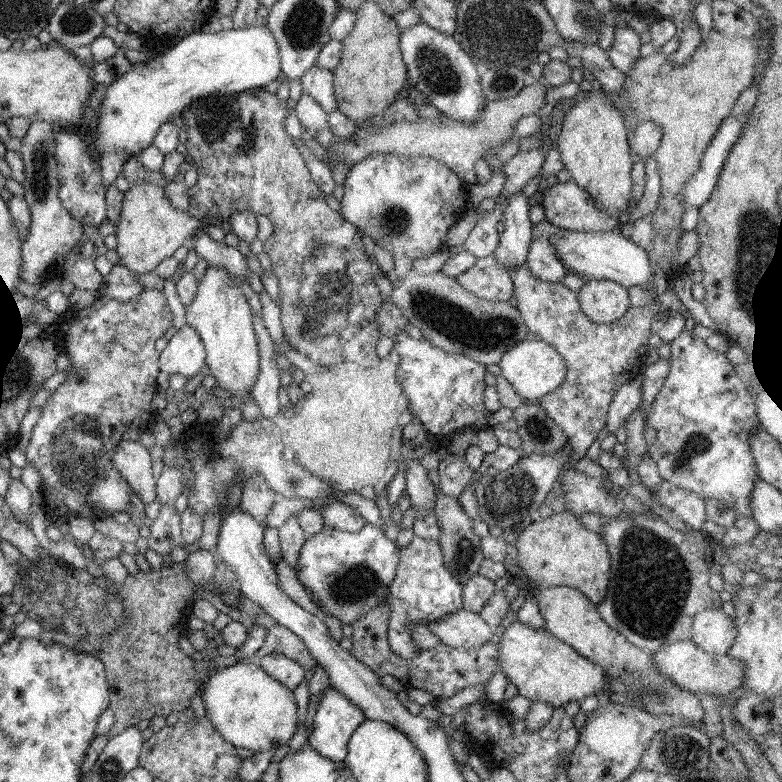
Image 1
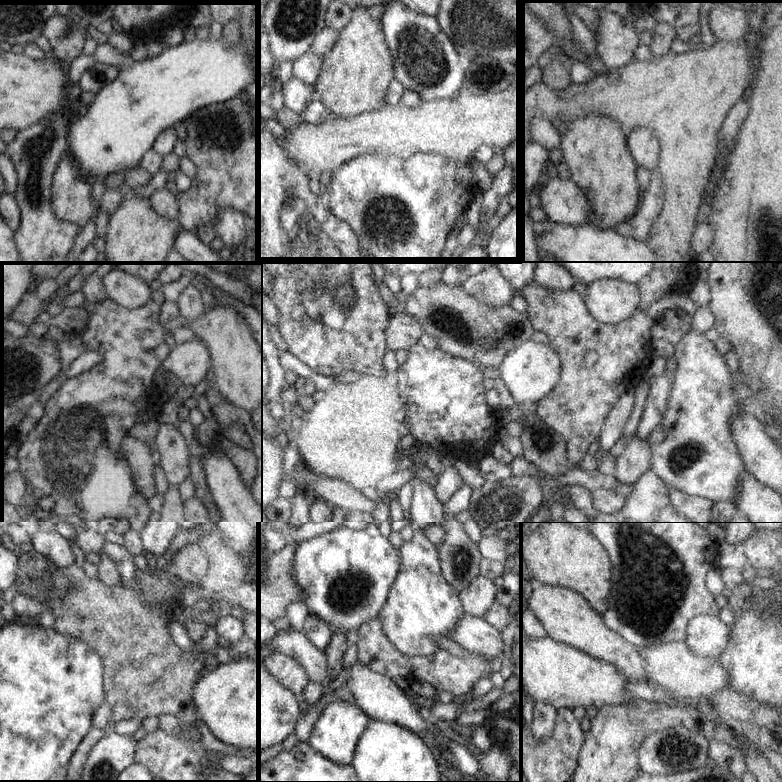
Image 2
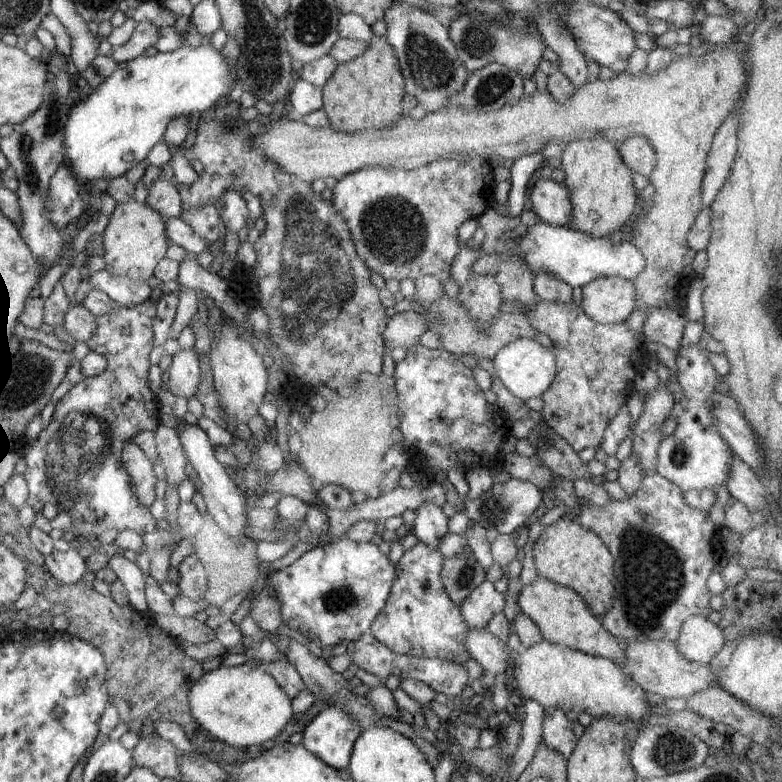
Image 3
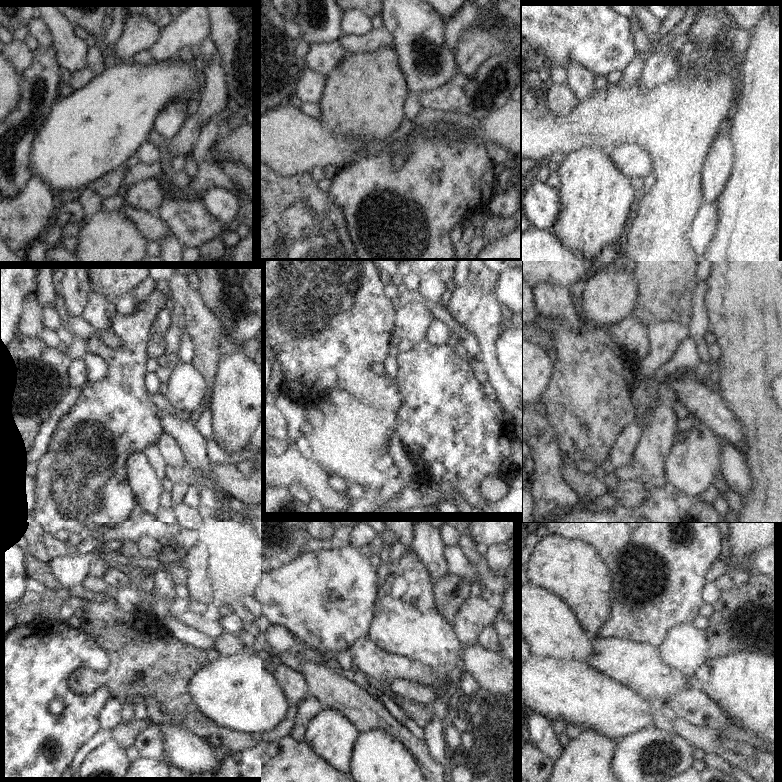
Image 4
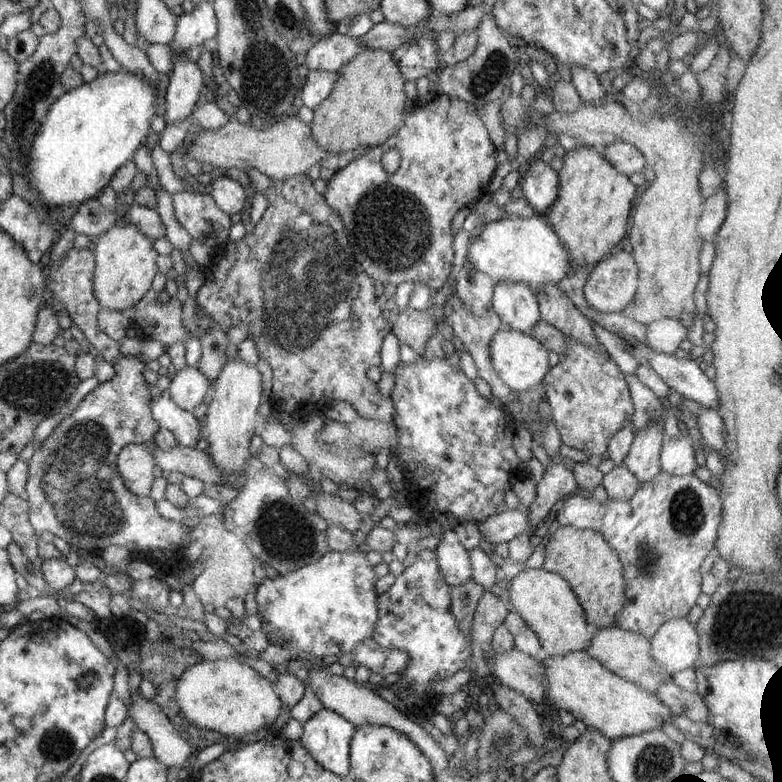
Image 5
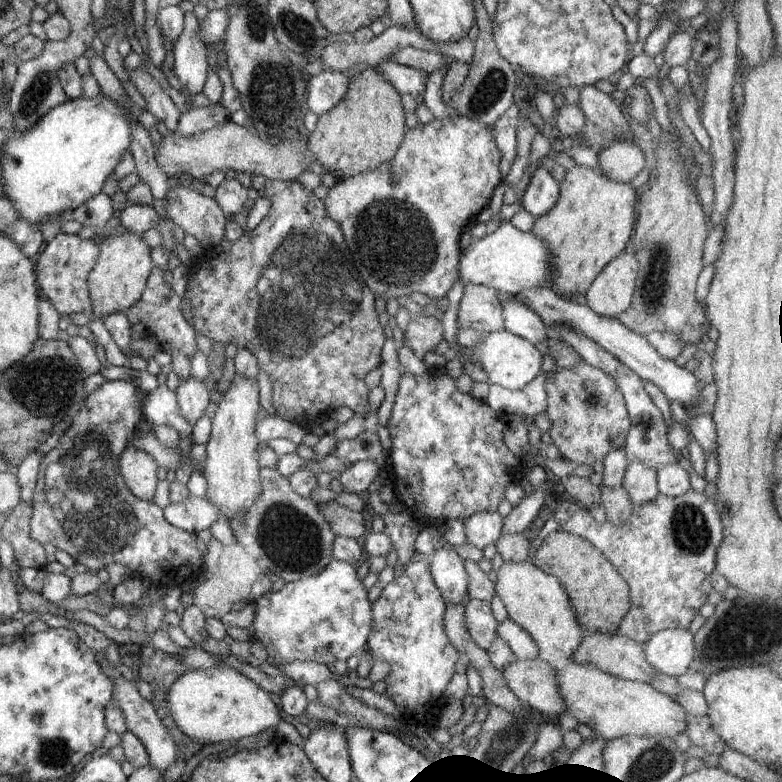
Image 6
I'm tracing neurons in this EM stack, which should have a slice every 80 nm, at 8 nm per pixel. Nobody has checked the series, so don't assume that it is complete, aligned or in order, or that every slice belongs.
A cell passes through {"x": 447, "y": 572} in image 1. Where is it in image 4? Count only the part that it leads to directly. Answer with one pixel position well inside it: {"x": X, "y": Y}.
{"x": 406, "y": 623}

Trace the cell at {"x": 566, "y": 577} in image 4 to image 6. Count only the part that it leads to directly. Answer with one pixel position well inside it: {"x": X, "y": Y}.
{"x": 600, "y": 598}

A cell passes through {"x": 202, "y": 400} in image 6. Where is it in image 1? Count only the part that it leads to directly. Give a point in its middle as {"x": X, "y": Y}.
{"x": 186, "y": 355}

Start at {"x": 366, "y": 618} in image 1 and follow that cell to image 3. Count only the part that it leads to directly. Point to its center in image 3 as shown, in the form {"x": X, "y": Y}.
{"x": 445, "y": 678}

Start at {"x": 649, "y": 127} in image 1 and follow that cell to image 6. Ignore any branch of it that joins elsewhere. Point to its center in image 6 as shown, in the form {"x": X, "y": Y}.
{"x": 622, "y": 161}

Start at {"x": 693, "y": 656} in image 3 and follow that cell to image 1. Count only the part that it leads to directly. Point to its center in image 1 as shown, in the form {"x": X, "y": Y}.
{"x": 713, "y": 630}

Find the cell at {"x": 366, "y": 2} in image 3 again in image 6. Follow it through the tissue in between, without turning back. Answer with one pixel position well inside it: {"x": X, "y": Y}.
{"x": 341, "y": 8}

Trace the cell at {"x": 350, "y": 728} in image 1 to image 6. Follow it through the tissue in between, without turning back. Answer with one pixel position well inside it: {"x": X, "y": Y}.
{"x": 327, "y": 748}

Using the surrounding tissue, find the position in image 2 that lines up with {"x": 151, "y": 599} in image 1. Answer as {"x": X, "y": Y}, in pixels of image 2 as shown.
{"x": 145, "y": 590}

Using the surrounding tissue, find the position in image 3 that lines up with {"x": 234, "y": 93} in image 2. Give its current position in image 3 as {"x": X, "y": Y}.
{"x": 242, "y": 91}

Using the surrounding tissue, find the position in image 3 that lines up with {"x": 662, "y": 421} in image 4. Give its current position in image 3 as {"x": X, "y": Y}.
{"x": 658, "y": 417}

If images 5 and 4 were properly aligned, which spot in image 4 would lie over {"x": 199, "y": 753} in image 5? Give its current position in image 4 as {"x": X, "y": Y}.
{"x": 209, "y": 750}

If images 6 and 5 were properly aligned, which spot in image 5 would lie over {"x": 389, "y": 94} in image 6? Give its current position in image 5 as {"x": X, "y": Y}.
{"x": 389, "y": 80}

